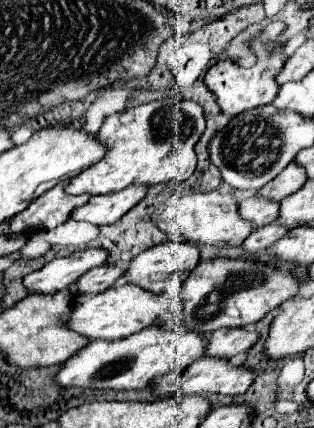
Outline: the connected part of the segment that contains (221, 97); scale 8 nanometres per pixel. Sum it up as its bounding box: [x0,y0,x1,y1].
[205,22,289,116]

